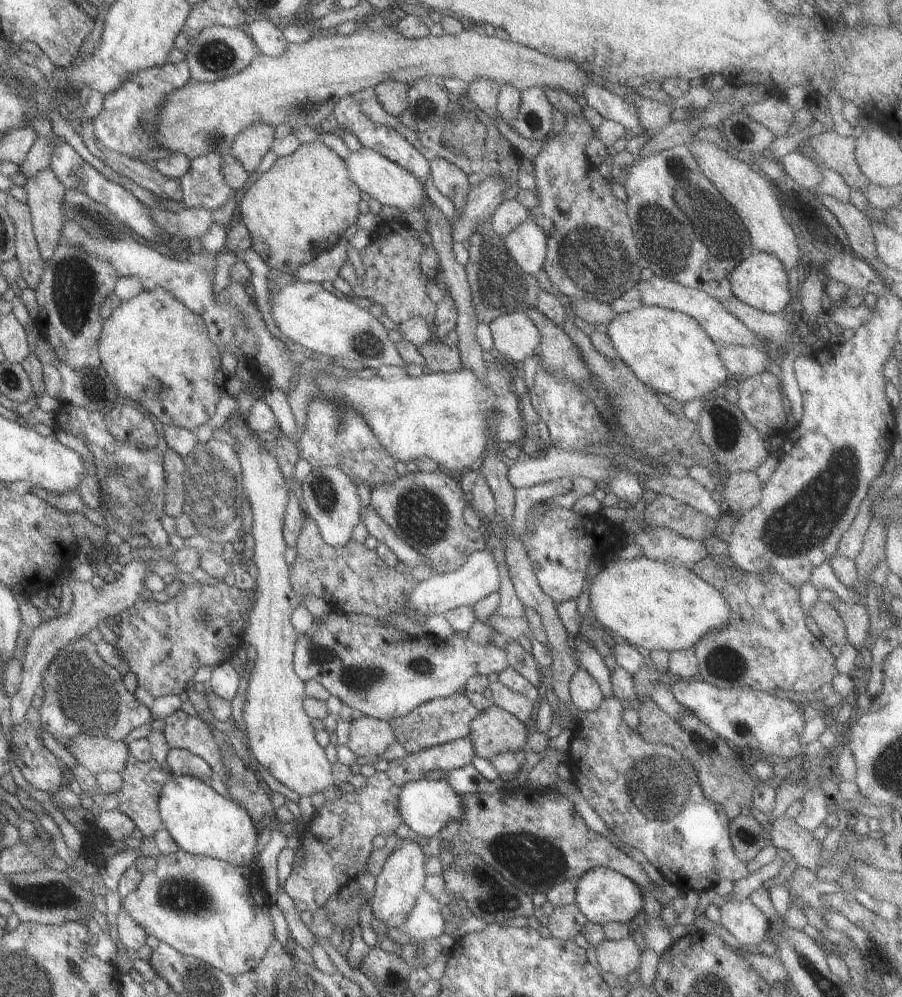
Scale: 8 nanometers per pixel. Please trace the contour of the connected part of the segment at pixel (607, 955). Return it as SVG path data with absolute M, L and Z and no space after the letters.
M631 935L620 940L606 940L593 946L598 973L608 972L616 978L623 978L633 970L638 970L641 950Z

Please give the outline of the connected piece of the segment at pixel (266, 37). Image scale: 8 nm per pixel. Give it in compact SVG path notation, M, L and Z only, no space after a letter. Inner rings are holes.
M262 18L251 22L244 27L244 31L260 54L277 57L286 50L287 43L281 29L275 27L267 19Z

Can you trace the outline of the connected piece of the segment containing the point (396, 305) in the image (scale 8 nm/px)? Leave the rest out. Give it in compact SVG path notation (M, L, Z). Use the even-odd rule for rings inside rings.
M387 222L380 223L373 231L370 243L359 251L365 276L357 284L357 294L364 299L375 300L383 307L383 312L394 324L406 322L407 318L421 317L429 326L429 344L437 344L435 338L434 313L435 304L425 293L425 283L428 281L419 267L419 255L423 246L417 238L409 236L408 230L392 230Z

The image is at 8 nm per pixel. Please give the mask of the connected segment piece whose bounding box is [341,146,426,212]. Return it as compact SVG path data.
M361 146L355 152L348 152L345 158L341 158L341 162L345 166L347 178L351 184L355 184L362 196L373 198L381 205L395 207L401 212L407 209L419 210L419 204L423 204L426 196L423 184L419 184L413 174L407 173L407 170L399 168L373 150Z

